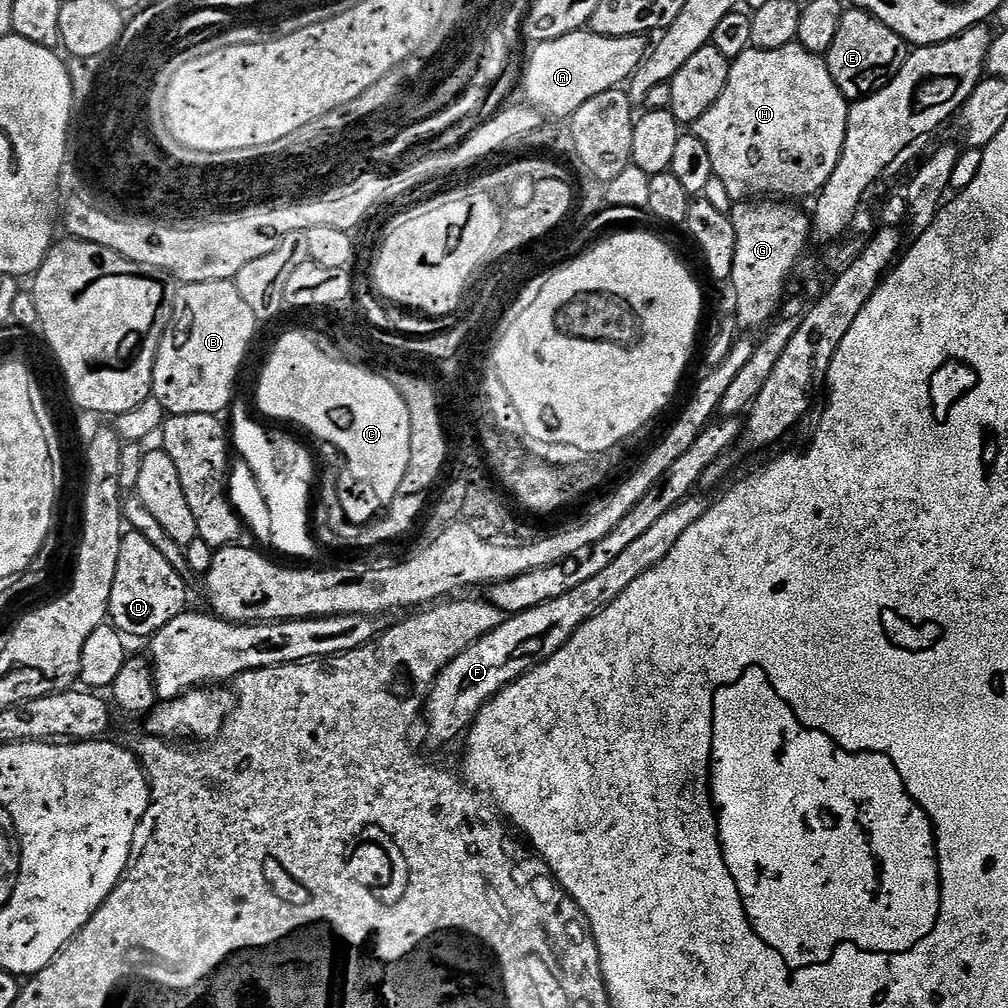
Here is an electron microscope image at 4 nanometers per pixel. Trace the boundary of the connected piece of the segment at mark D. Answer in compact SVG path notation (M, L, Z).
M131 530L125 531L122 538L122 550L118 550L118 570L114 570L114 590L110 590L110 602L108 603L108 615L111 623L120 629L125 637L144 636L151 638L166 622L178 618L189 607L188 604L188 584L184 581L185 577L166 558L160 551L151 544L147 538L142 538L142 534Z

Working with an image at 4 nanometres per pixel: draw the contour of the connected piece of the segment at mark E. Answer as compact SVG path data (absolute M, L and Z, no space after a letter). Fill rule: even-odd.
M852 6L840 13L840 21L826 53L826 63L830 78L834 78L844 99L855 102L869 96L885 83L901 63L905 52L906 41L894 34L894 30L868 12Z

